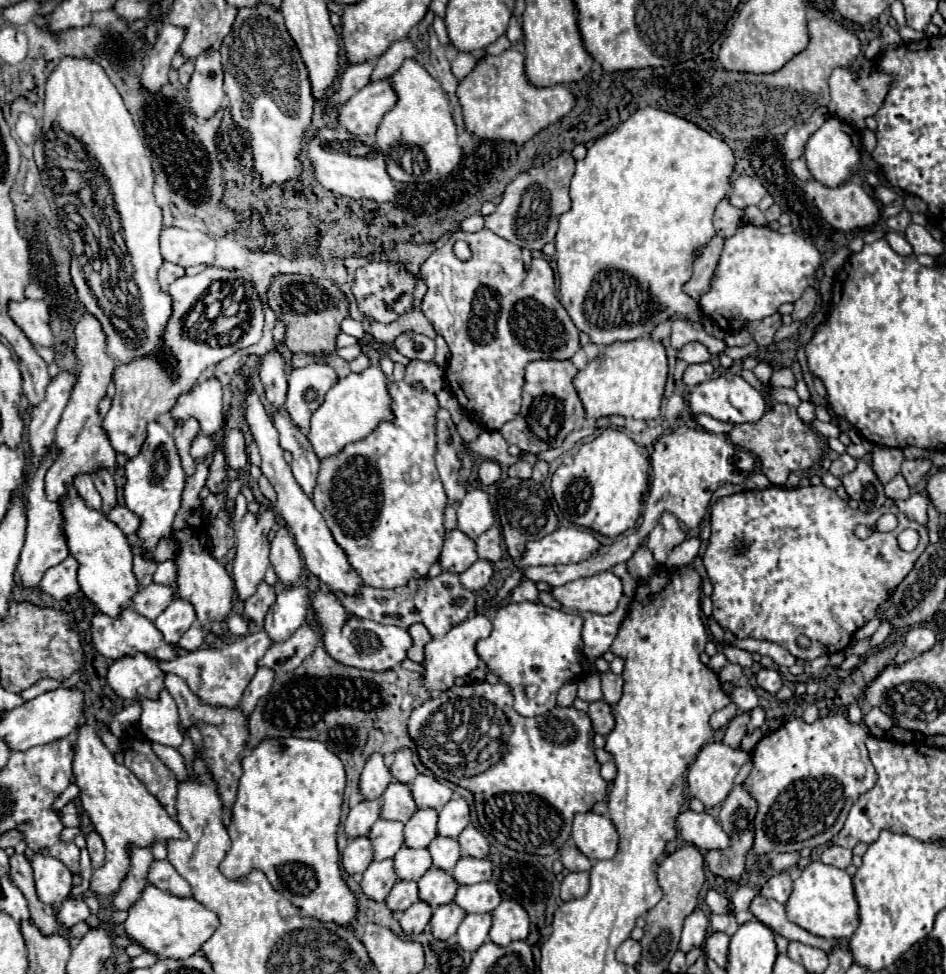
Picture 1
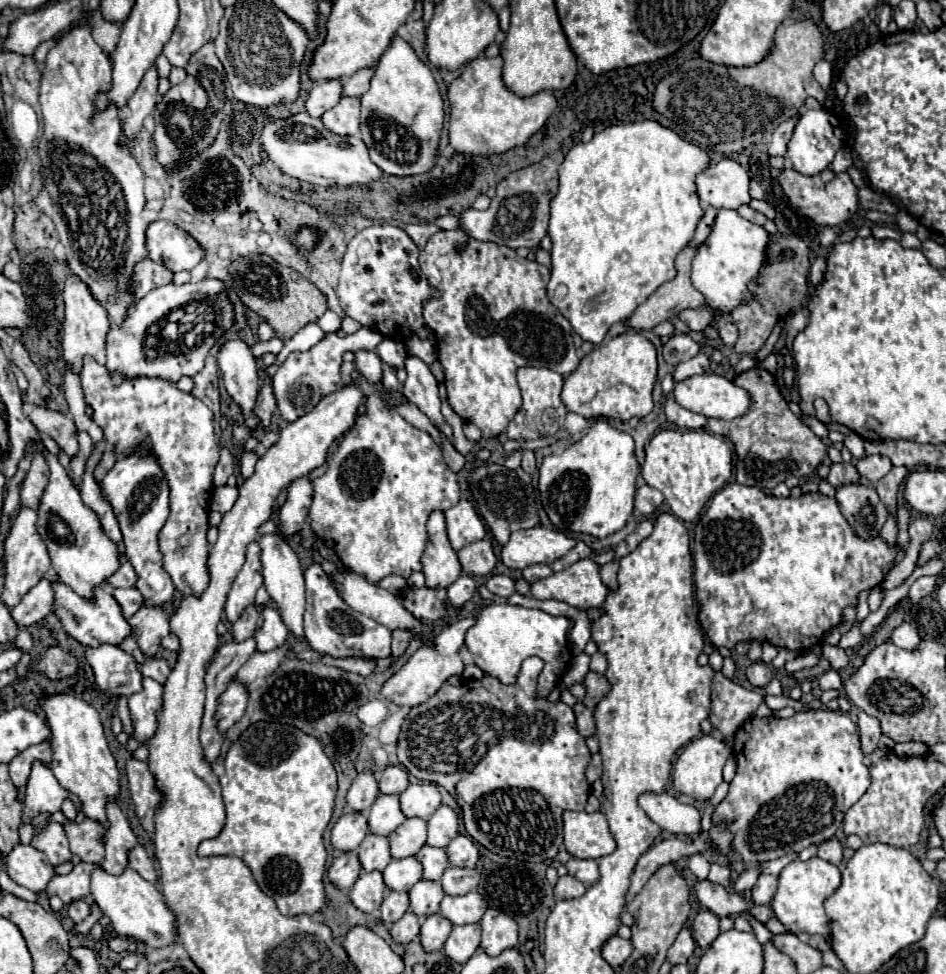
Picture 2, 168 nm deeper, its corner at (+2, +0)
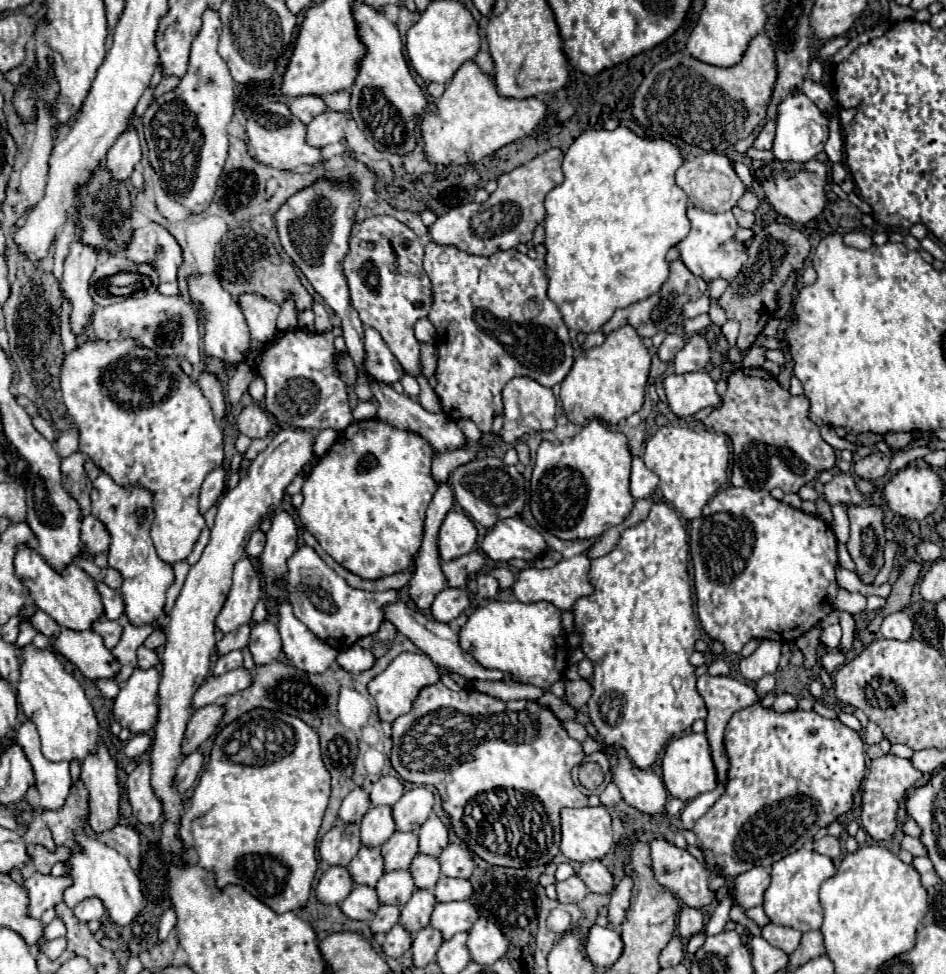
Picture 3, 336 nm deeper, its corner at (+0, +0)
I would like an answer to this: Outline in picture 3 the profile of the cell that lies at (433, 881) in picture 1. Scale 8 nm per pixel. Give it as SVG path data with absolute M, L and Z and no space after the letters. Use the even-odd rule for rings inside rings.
M416 890L412 898L400 908L400 924L410 934L416 934L418 930L428 926L434 904L436 904L434 894L430 894L428 890Z

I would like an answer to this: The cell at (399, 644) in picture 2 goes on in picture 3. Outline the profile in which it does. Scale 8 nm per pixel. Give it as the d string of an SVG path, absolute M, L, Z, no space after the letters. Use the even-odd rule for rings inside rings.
M384 620L376 634L368 634L368 638L360 638L358 644L370 650L376 658L380 658L390 650L390 646L394 644L394 638L396 638L396 628L392 626L392 622Z

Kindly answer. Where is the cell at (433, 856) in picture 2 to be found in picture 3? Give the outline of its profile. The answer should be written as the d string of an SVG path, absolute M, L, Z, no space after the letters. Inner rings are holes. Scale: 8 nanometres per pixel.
M416 854L416 858L412 860L408 872L412 874L416 888L432 892L436 882L438 882L438 878L440 878L440 862L438 862L436 856Z

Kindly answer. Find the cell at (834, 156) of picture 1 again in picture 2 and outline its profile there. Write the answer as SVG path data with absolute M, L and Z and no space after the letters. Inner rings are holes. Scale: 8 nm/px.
M822 108L820 110L806 110L800 116L800 122L796 124L792 140L788 142L786 158L792 162L794 170L798 170L800 174L806 174L806 176L822 174L822 170L830 168L834 154L842 148L844 140L846 140L846 132L836 116L832 116L830 112L826 112Z

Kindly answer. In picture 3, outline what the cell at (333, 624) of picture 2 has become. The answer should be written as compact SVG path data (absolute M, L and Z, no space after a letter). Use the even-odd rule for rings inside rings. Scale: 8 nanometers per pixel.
M300 546L288 558L286 592L294 616L316 634L322 642L336 650L350 648L358 638L374 634L382 622L382 608L398 600L398 591L364 592L350 588L310 546Z

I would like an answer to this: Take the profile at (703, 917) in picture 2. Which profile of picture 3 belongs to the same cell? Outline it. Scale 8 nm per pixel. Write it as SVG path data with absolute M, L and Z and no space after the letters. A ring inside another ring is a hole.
M684 906L680 912L678 912L678 932L684 936L684 938L690 938L694 934L698 934L702 928L704 928L704 918L702 918L702 912L696 910L696 908L690 908L690 906Z

